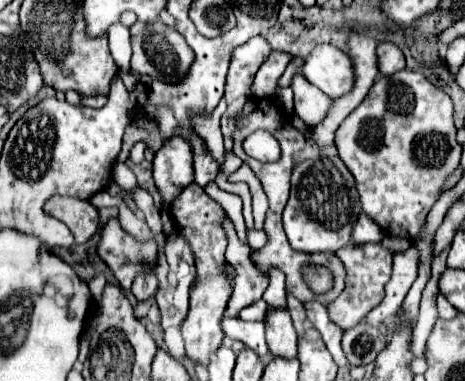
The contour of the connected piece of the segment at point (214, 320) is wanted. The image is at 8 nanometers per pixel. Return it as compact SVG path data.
M191 182L175 200L169 204L169 214L179 228L179 232L185 236L187 244L193 250L195 256L195 268L197 268L197 280L193 282L191 288L191 308L187 318L181 324L181 334L185 340L185 350L187 356L193 362L207 364L209 356L221 346L223 340L223 328L221 328L221 318L227 306L227 300L231 296L233 282L227 276L227 260L225 260L225 250L227 250L227 234L223 232L223 220L227 218L225 210L221 204L217 204L213 198L205 194L205 190Z

